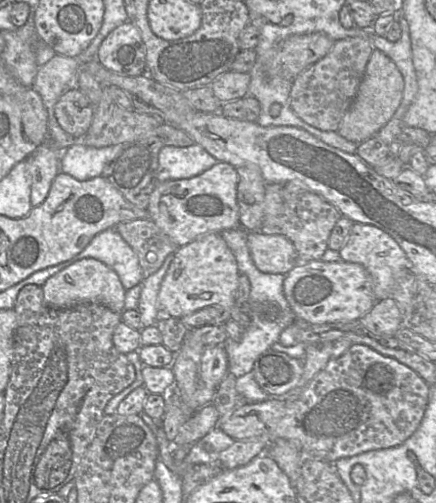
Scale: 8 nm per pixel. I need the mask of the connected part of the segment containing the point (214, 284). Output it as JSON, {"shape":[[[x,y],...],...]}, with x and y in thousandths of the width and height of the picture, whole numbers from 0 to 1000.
{"shape":[[[486,461],[408,491],[399,515],[372,557],[362,584],[365,618],[374,626],[415,632],[482,608],[525,616],[530,632],[557,654],[569,650],[573,630],[544,606],[548,535],[537,505],[505,461]]]}

